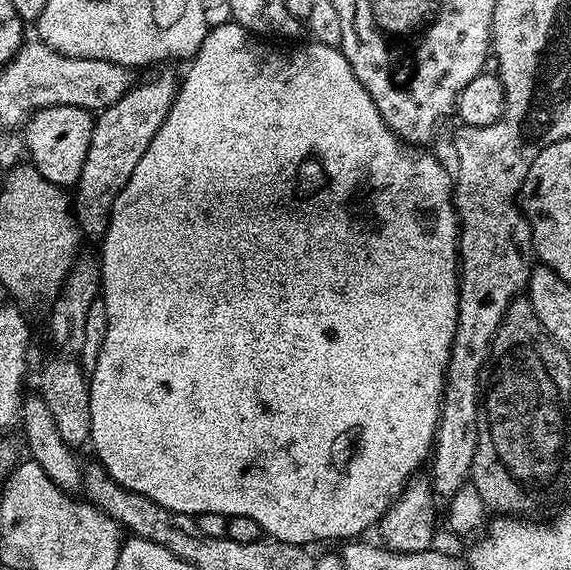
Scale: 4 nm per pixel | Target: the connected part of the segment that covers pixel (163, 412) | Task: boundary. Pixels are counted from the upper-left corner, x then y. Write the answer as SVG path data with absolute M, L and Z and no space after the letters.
M225 20L225 21L226 21L226 22L222 22L222 23L220 23L220 24L219 24L219 26L214 26L214 25L211 25L211 26L210 26L210 27L209 27L209 29L207 29L207 31L206 31L206 35L205 35L205 36L204 36L204 40L203 40L203 41L202 41L202 43L201 43L201 44L200 44L200 48L199 48L199 49L198 49L198 51L196 51L196 53L195 53L195 54L194 54L194 56L193 56L193 58L191 58L191 59L189 59L189 62L188 62L188 65L187 65L187 66L190 66L190 67L188 67L188 68L187 68L187 70L186 70L186 79L184 79L184 80L183 80L183 79L181 79L181 82L180 82L180 85L179 85L179 87L178 87L178 93L177 93L177 94L175 94L175 95L174 95L174 103L173 103L173 104L172 104L172 108L171 108L171 109L170 109L170 111L169 111L169 112L168 112L168 116L167 116L167 117L166 117L166 119L165 119L165 120L164 120L164 124L160 124L160 132L156 132L156 136L152 136L152 144L148 144L148 152L144 152L144 156L140 156L140 164L136 164L136 168L135 168L135 169L134 169L134 171L132 171L132 176L131 176L131 177L130 177L130 179L129 179L129 180L128 180L128 184L124 184L124 188L123 188L123 189L122 189L122 191L121 191L121 192L120 192L120 196L116 196L116 200L115 200L115 201L114 201L114 203L113 203L113 204L112 204L112 208L111 208L111 209L110 209L110 223L109 223L109 224L108 224L108 228L107 228L107 229L106 229L106 235L104 235L104 237L102 237L102 238L101 238L101 239L100 239L100 246L102 246L102 254L101 254L101 253L100 253L100 261L101 261L101 264L102 264L102 293L101 293L101 295L100 295L100 297L101 297L101 298L102 298L102 300L103 300L103 302L104 302L104 306L105 306L105 307L106 307L106 309L107 309L107 332L106 332L106 335L105 335L105 336L104 336L104 338L103 338L103 342L102 342L102 346L101 346L101 350L100 350L100 352L99 352L99 356L98 356L98 358L97 358L97 359L96 359L96 360L95 360L95 364L94 364L94 366L93 366L93 367L92 367L92 369L91 369L91 370L90 370L90 371L89 371L89 374L88 374L88 381L89 381L89 383L90 383L90 419L91 419L91 420L92 420L92 428L91 428L91 429L90 429L90 441L89 441L89 445L90 445L90 446L91 446L91 447L93 447L93 446L94 446L94 450L95 450L95 452L96 452L96 453L98 453L98 454L95 454L95 455L96 455L96 458L97 458L97 461L99 461L99 462L101 462L101 463L102 463L102 467L104 467L104 468L105 468L105 470L106 470L106 471L107 471L107 472L108 472L108 473L110 473L110 475L111 475L111 476L112 476L112 480L116 480L116 484L120 484L120 485L121 485L121 486L122 486L122 487L123 487L123 488L124 488L124 489L125 489L125 490L131 490L131 491L132 491L132 492L140 492L140 496L148 496L148 497L149 497L149 498L151 498L151 499L152 499L152 500L156 500L156 504L160 504L160 505L161 505L161 506L163 506L163 507L164 507L164 508L168 508L168 509L169 509L169 510L171 510L171 511L172 511L172 512L180 512L180 513L181 513L181 514L189 514L189 515L191 515L191 516L197 516L197 515L199 515L199 514L203 514L203 513L204 513L204 512L220 512L220 513L221 513L221 514L225 514L225 515L226 515L226 517L227 517L227 518L232 518L232 517L236 517L236 516L246 516L246 517L247 517L247 518L248 518L248 520L254 520L254 521L256 521L256 523L257 523L257 524L258 524L258 525L259 525L259 526L260 526L260 528L261 528L261 529L262 529L262 533L263 533L263 535L266 535L266 536L269 536L269 537L272 537L272 538L274 538L274 539L275 539L275 540L276 540L276 541L277 541L277 542L287 542L287 543L288 543L288 544L296 544L296 545L297 545L297 546L304 546L304 547L309 547L309 546L310 546L310 545L311 545L311 543L310 543L310 542L330 542L330 541L332 541L332 540L333 540L333 538L338 538L338 539L337 539L337 540L354 540L354 539L357 539L357 538L358 538L358 537L359 537L359 536L362 536L362 535L365 535L365 534L362 534L362 533L364 533L364 532L365 532L365 530L366 530L366 529L368 529L368 528L369 528L369 526L370 526L370 529L371 529L371 528L374 528L374 527L377 527L377 525L378 525L378 521L380 521L380 519L382 519L382 517L383 517L383 516L384 516L384 512L385 512L385 511L386 511L386 510L387 510L387 508L388 508L388 507L389 507L389 506L391 506L391 505L392 505L392 504L393 504L393 502L394 502L394 501L396 501L396 500L397 500L397 499L398 499L398 497L400 497L400 495L402 495L402 490L403 490L403 488L404 488L404 487L406 487L406 484L407 484L407 482L409 482L409 481L410 481L410 479L411 479L411 478L413 478L413 477L415 477L415 475L417 475L417 474L418 474L418 473L419 473L419 470L418 470L418 465L420 465L420 464L421 464L421 462L422 462L422 461L424 461L424 460L425 460L425 458L426 458L426 461L427 461L427 459L429 459L429 458L430 458L430 457L431 457L431 454L432 454L432 447L433 447L433 444L434 444L434 434L435 434L435 432L436 432L436 431L437 431L437 430L438 430L438 417L439 417L439 416L440 416L440 412L441 412L441 411L442 411L442 387L443 387L443 386L445 386L445 385L446 385L446 365L447 365L447 364L448 364L448 362L449 362L449 360L450 360L450 345L451 345L451 344L452 344L452 343L453 343L453 342L454 342L454 333L455 333L455 332L456 332L456 326L457 326L457 324L458 324L458 280L459 280L459 277L460 277L460 259L459 259L459 256L458 256L458 232L459 232L459 229L460 229L460 223L459 223L459 220L458 220L458 216L457 216L457 213L456 213L456 211L455 211L455 209L454 209L454 199L453 199L453 197L452 197L452 174L451 174L451 171L450 171L450 174L449 174L449 172L448 172L448 171L446 171L446 170L445 170L445 168L444 168L444 167L442 167L442 162L441 162L441 160L440 160L440 159L438 159L438 158L433 158L433 156L432 156L432 155L430 155L430 154L429 154L429 152L428 152L428 151L429 151L429 149L426 149L426 148L411 148L411 147L410 147L410 146L409 146L409 145L407 145L407 143L405 143L405 142L403 142L403 141L402 141L402 139L401 139L401 138L398 138L398 137L397 137L397 136L396 136L396 135L394 135L394 134L393 134L393 133L392 133L392 131L390 131L390 129L389 129L389 128L388 128L388 124L384 124L384 120L383 120L383 119L382 119L382 117L381 117L381 116L380 116L380 112L379 112L379 111L378 111L378 109L377 109L377 108L376 108L376 104L375 104L375 103L374 103L374 101L373 101L373 100L372 100L372 96L368 96L368 92L367 92L367 91L366 91L366 89L365 89L365 88L364 88L364 84L360 84L360 80L356 80L356 76L355 76L355 75L354 75L354 73L353 73L353 72L352 72L352 68L351 68L351 67L350 67L350 65L349 65L349 64L348 64L348 60L347 60L347 59L346 59L346 58L345 58L345 57L344 57L344 55L343 55L343 54L342 54L342 52L341 52L341 49L339 49L339 47L336 47L336 46L320 46L320 45L317 45L317 44L309 44L309 45L310 45L310 46L298 46L298 47L296 47L296 48L295 48L295 50L286 50L286 51L282 51L282 50L273 50L273 48L272 48L272 47L270 47L270 46L273 46L273 45L270 45L270 44L267 44L267 43L266 43L266 42L265 42L265 41L262 41L262 40L254 40L254 43L250 43L250 41L252 41L252 38L251 38L251 35L250 35L250 34L249 34L249 33L248 33L248 32L247 32L247 30L246 30L246 29L245 29L245 28L244 28L244 27L242 27L242 26L241 26L241 24L240 24L240 23L239 23L239 22L235 22L235 21L233 21L233 20Z

